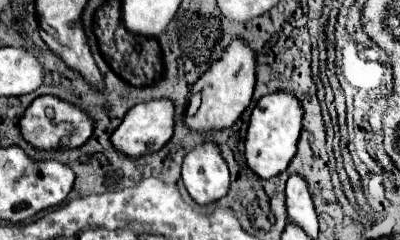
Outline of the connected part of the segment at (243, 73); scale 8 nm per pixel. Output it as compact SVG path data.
M236 38L224 50L222 58L218 62L214 62L214 66L210 66L210 70L204 72L200 76L200 80L192 86L190 94L200 94L202 104L194 116L184 118L184 126L188 124L188 130L192 130L192 132L216 132L216 130L230 128L240 118L240 114L248 108L248 104L252 100L254 82L256 82L254 66L256 66L254 50L244 40Z

